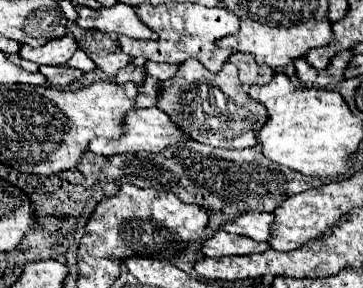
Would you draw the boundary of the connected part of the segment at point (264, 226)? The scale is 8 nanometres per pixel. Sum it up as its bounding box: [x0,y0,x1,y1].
[223,212,273,242]

